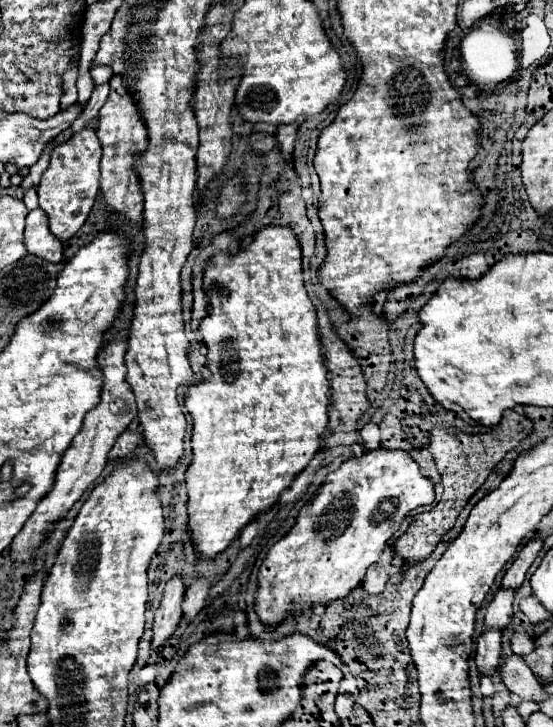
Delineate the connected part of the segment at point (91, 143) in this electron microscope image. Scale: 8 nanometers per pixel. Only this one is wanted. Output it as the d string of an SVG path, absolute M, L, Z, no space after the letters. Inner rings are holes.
M90 127L78 131L66 143L58 145L52 151L50 167L46 169L38 185L38 199L40 199L40 207L50 219L50 233L62 243L70 241L76 235L76 231L84 225L88 213L92 211L92 205L96 201L98 187L100 187L98 183L100 157L102 157L100 141L96 137L96 129L90 129Z

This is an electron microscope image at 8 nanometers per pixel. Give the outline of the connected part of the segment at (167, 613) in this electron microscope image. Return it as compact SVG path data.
M174 577L166 583L166 591L164 591L160 609L156 611L154 625L152 625L152 649L158 653L166 647L166 641L174 635L182 619L184 591L186 591L184 581L180 577Z

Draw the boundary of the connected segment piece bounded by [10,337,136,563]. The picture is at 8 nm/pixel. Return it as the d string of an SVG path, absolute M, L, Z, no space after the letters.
M122 337L114 339L110 345L106 345L102 349L102 353L98 357L98 363L104 373L104 389L100 395L100 403L92 411L88 411L82 431L76 435L72 447L66 451L52 491L48 493L48 497L44 497L38 503L36 511L32 513L32 517L28 519L24 529L14 537L14 541L10 545L12 561L28 563L34 559L36 549L48 539L48 535L54 529L54 523L62 521L66 517L66 513L74 507L74 503L82 497L82 493L100 477L100 473L106 467L108 451L112 449L116 437L136 419L136 399L132 397L132 387L126 383L124 355L126 355L126 339L122 339Z

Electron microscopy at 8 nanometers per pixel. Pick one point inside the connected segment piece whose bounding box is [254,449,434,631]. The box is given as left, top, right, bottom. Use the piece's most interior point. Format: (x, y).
(326, 554)

